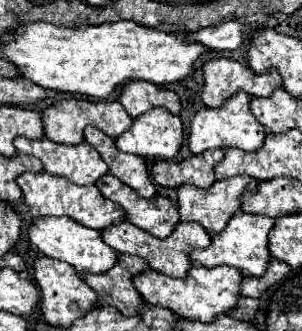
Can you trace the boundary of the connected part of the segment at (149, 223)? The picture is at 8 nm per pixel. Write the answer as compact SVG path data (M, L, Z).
M103 174L95 186L105 198L117 202L125 210L125 218L131 224L157 238L169 236L179 222L177 206L165 196L157 194L151 200L141 198L129 186L121 184L121 180L117 180L113 174Z

